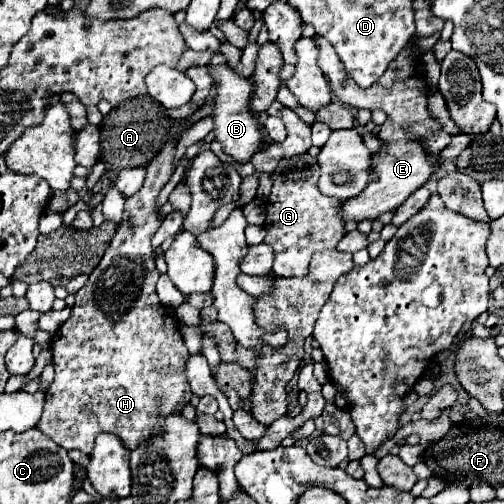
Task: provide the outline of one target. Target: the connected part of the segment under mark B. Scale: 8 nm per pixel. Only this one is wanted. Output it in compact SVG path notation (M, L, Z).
M227 64L223 66L207 66L209 76L215 82L215 104L213 104L213 132L215 140L223 146L223 152L233 156L237 162L247 162L261 148L263 134L257 118L251 114L247 100L251 98L251 80L235 74Z

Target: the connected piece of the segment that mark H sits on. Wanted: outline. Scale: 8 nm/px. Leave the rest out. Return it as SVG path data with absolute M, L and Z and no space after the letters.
M167 142L159 156L155 156L155 160L147 166L143 188L135 196L127 198L123 222L119 224L115 238L111 240L99 266L91 272L89 282L75 294L71 318L51 340L55 380L47 390L45 410L37 422L37 428L65 450L77 448L83 454L89 454L99 432L117 434L127 448L135 448L135 444L141 444L147 436L151 436L159 416L181 412L181 408L191 400L191 388L185 378L185 358L189 352L177 328L173 310L163 306L157 298L155 282L159 278L159 270L155 268L155 252L151 248L151 238L163 218L159 208L155 208L155 200L173 174L173 154L175 144Z

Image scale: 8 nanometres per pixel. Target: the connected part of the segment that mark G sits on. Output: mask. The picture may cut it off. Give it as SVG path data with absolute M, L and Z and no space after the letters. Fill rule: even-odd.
M299 154L291 158L283 158L277 170L287 172L273 172L273 188L267 198L267 236L265 242L273 248L273 274L277 276L305 276L309 260L313 252L335 248L335 244L345 234L343 220L339 220L339 200L325 196L317 188L319 180L319 166L315 158L309 154Z

